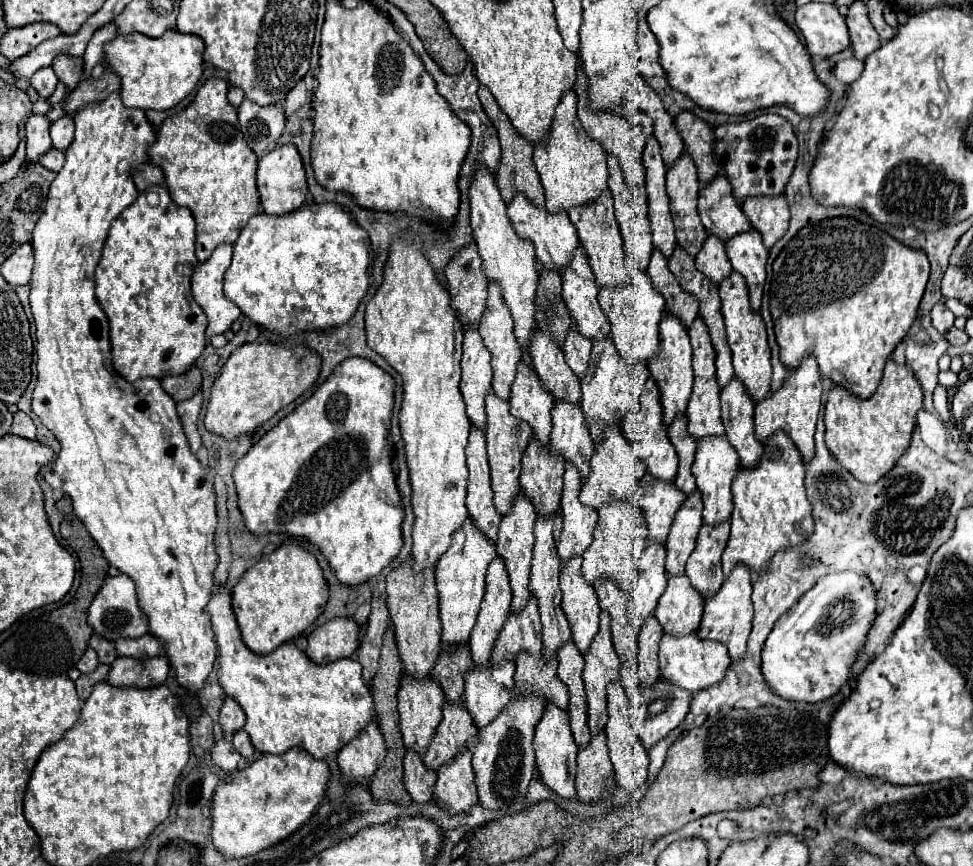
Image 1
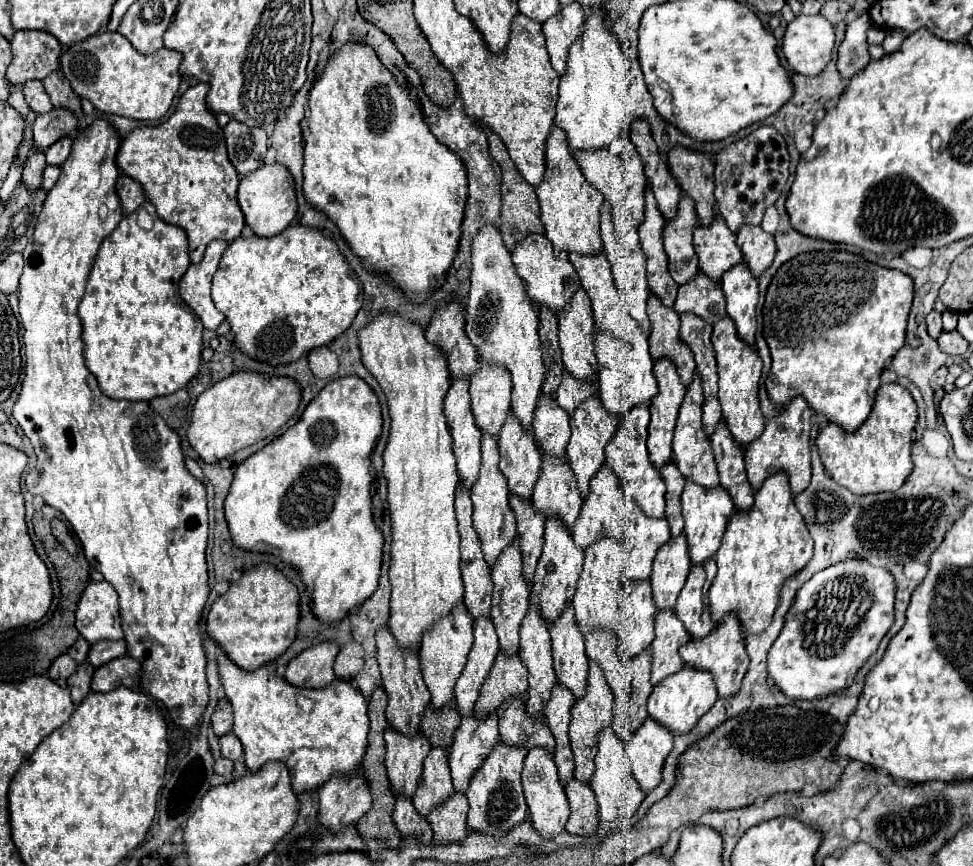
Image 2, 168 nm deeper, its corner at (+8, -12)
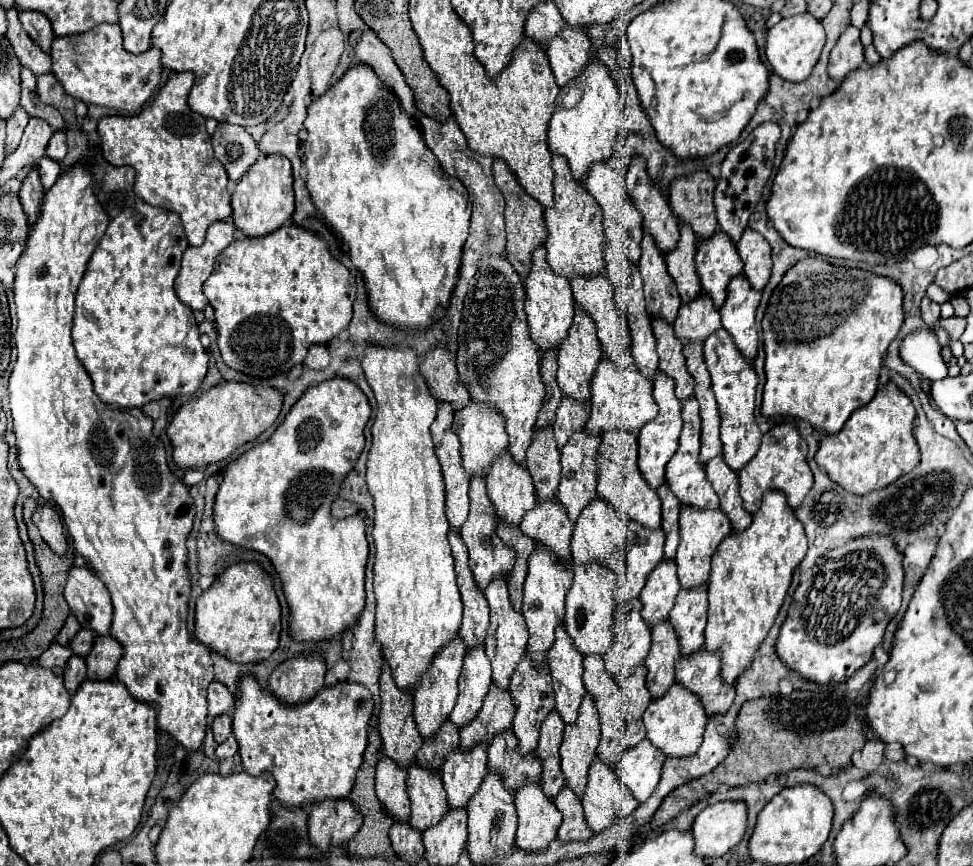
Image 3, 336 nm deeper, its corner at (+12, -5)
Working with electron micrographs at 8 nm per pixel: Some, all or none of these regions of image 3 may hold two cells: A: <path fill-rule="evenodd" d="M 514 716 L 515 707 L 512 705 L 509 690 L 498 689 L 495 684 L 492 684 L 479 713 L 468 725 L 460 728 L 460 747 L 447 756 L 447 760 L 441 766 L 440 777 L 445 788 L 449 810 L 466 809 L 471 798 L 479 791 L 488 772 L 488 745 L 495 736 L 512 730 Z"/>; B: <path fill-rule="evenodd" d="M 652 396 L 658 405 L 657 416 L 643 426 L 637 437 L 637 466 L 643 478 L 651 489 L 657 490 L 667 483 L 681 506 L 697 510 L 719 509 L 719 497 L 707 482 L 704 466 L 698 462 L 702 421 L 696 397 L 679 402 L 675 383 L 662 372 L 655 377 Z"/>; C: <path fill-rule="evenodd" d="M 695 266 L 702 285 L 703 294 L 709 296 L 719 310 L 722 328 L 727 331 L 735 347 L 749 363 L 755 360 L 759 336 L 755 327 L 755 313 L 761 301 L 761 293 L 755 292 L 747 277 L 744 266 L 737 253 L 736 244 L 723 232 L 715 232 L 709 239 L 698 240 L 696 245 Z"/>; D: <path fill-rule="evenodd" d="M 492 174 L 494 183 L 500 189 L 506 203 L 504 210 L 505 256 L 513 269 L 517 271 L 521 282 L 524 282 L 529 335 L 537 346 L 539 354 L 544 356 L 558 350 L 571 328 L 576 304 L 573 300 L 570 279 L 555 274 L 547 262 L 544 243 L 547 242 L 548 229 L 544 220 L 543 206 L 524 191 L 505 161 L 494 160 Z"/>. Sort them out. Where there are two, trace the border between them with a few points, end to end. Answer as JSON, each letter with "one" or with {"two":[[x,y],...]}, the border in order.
{"A":{"two":[[487,745],[480,743],[473,745],[465,751],[461,748],[458,749]]},"B":{"two":[[682,402],[680,412],[682,425],[676,451],[665,465],[664,479],[666,482]]},"C":{"two":[[743,276],[736,276],[727,285],[726,299],[719,310]]},"D":{"two":[[543,246],[539,246],[532,253],[531,266],[525,282]]}}

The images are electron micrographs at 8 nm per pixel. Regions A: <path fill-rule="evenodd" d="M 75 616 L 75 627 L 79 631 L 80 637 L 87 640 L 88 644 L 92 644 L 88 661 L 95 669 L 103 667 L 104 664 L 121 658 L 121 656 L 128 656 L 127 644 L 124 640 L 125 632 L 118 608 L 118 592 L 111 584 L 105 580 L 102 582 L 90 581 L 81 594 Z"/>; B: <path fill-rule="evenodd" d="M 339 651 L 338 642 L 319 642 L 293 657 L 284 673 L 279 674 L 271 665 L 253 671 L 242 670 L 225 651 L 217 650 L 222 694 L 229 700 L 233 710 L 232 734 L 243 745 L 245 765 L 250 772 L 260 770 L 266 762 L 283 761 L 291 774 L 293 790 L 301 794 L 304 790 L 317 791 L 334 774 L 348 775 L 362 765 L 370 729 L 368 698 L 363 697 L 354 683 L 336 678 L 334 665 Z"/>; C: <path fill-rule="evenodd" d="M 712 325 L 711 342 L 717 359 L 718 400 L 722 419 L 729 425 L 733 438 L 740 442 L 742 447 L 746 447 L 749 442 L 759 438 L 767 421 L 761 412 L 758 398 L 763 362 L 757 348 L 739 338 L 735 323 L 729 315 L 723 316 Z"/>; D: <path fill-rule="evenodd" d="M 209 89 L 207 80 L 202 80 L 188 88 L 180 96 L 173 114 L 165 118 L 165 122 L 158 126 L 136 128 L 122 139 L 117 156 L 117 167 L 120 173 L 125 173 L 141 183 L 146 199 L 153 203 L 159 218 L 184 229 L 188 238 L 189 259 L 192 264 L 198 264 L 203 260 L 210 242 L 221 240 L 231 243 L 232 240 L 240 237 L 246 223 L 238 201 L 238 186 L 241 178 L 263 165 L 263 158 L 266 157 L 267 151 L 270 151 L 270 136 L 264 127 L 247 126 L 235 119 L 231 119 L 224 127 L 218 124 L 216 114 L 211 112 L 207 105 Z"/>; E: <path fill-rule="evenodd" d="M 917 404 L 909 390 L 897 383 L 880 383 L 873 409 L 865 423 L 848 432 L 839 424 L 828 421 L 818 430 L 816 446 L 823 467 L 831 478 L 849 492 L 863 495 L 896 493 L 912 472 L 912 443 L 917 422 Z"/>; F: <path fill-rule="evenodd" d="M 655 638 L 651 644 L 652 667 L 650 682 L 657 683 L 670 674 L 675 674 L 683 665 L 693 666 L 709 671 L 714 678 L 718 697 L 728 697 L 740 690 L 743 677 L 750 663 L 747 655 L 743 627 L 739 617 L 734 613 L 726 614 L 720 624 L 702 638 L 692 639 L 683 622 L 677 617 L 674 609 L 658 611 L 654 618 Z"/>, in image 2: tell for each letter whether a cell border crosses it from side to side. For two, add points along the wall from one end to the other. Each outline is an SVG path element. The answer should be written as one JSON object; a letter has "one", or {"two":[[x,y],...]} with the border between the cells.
{"A":{"two":[[123,640],[103,639],[92,644]]},"B":{"two":[[283,674],[294,685],[313,688],[321,687],[335,678]]},"C":"one","D":{"two":[[224,127],[224,142],[228,160],[241,177]]},"E":"one","F":{"two":[[691,639],[678,651],[684,664]]}}

